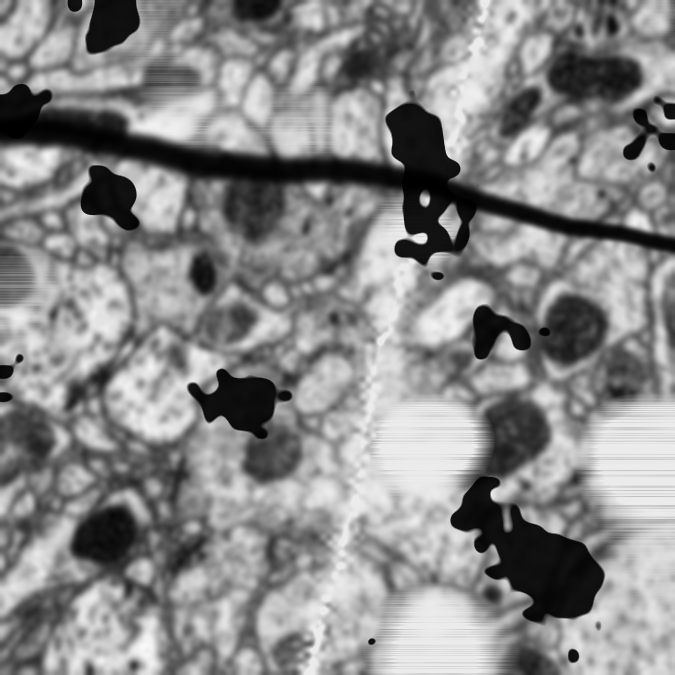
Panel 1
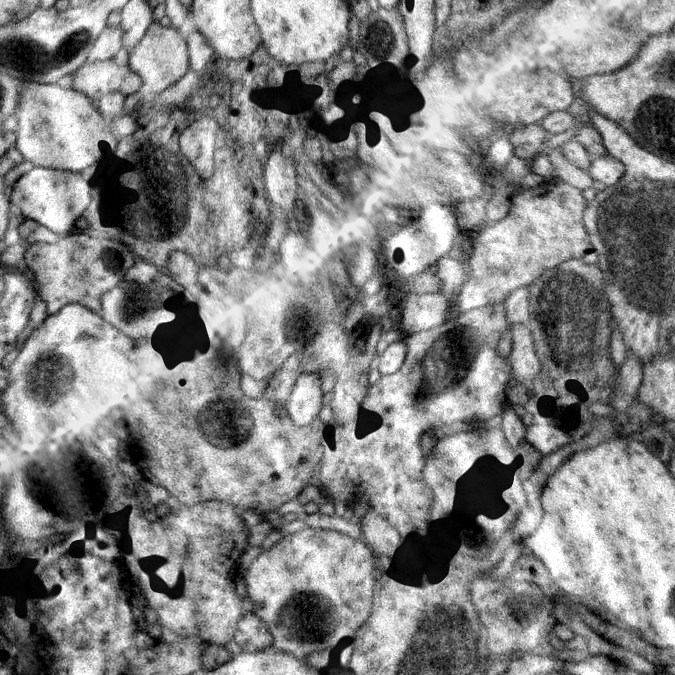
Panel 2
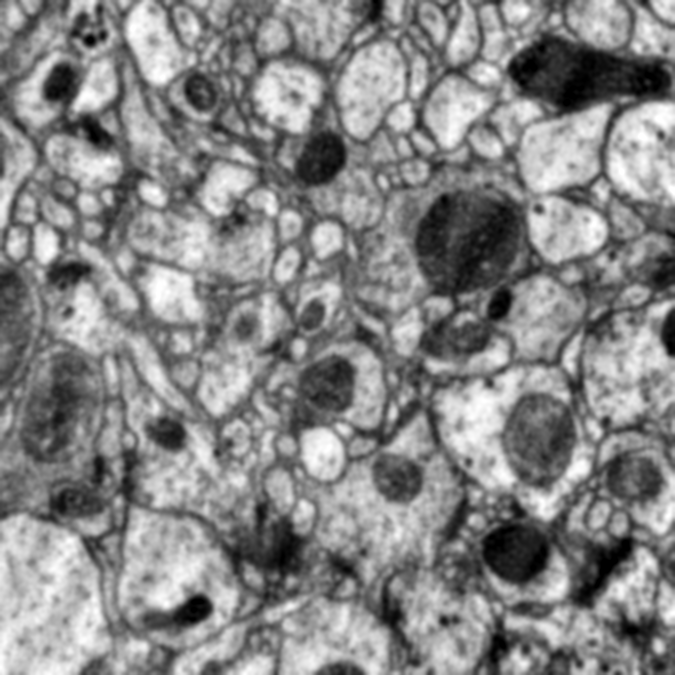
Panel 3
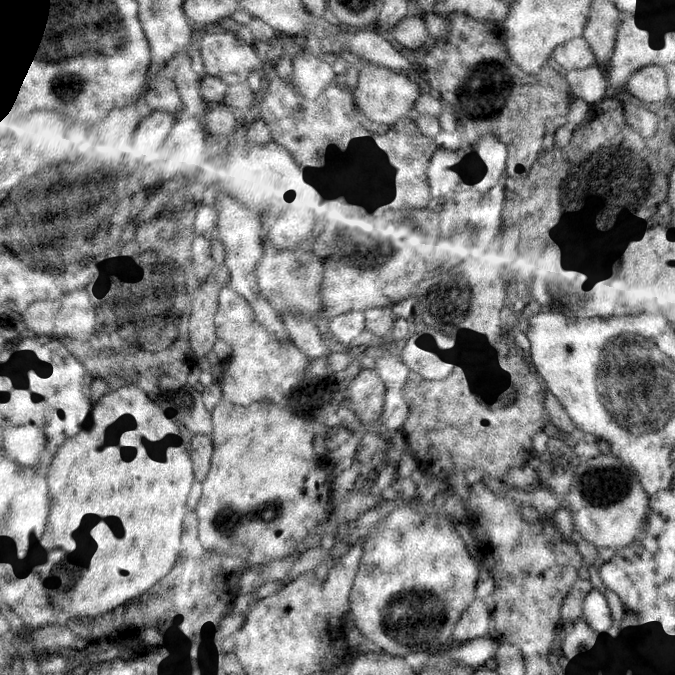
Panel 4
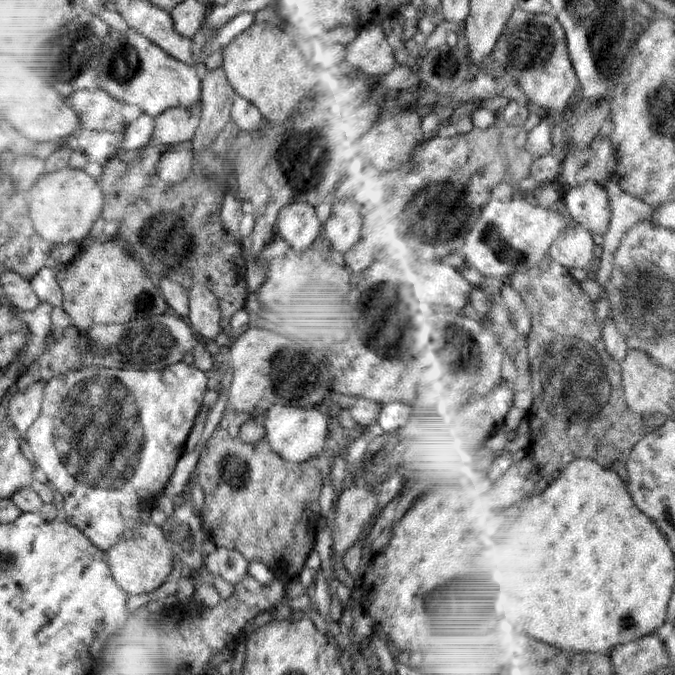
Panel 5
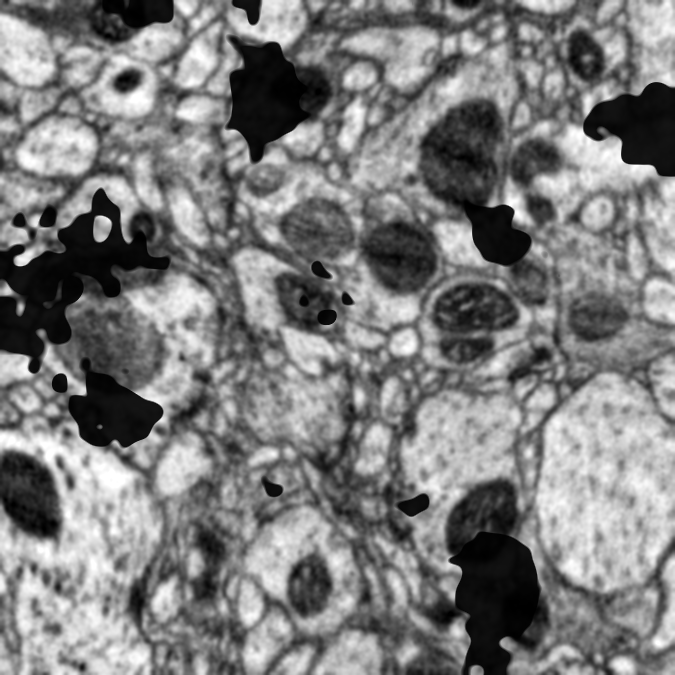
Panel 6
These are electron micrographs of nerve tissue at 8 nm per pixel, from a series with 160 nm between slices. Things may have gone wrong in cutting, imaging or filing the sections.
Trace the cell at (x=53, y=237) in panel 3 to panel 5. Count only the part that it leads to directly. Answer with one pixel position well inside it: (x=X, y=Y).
(x=574, y=251)

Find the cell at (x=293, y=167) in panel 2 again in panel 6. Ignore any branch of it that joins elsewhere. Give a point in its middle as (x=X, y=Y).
(x=306, y=137)

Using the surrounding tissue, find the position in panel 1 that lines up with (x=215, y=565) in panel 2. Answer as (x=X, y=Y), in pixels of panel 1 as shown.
(x=235, y=589)

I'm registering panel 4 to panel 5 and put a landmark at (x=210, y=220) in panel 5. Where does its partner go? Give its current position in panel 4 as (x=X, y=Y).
(x=571, y=157)

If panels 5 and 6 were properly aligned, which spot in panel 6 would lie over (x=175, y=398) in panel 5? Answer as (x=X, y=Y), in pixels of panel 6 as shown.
(x=180, y=315)

